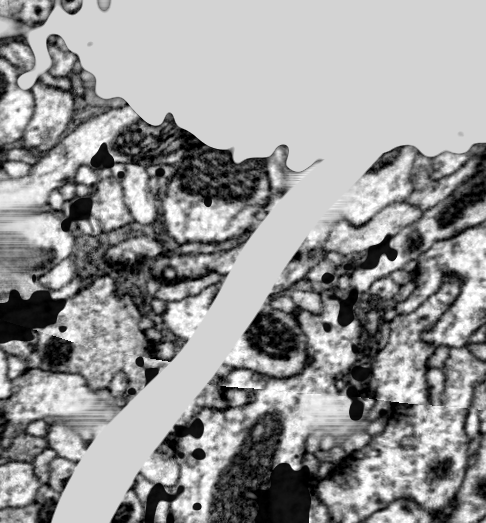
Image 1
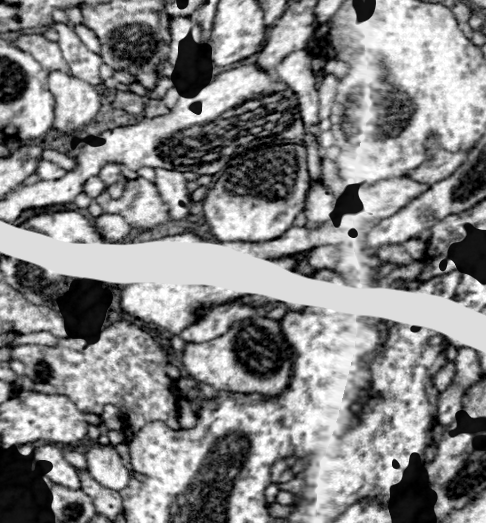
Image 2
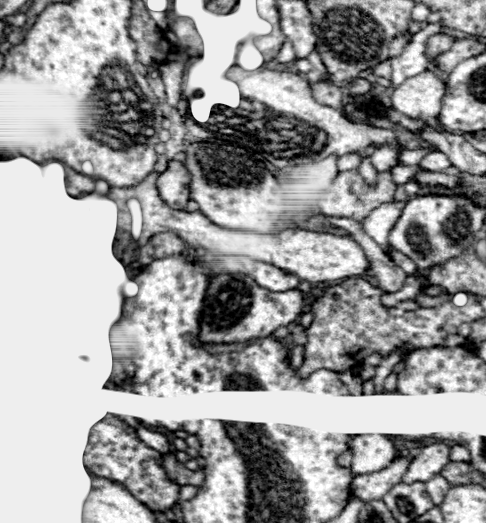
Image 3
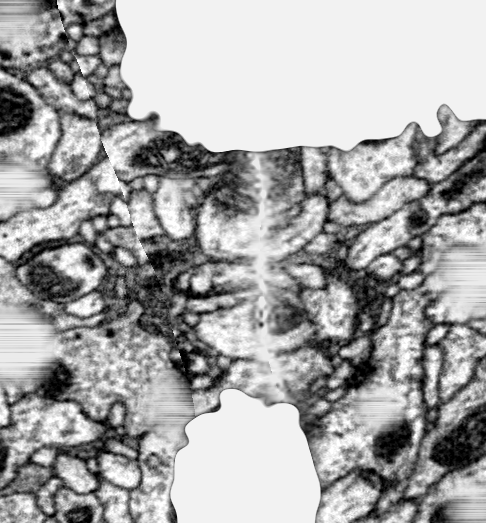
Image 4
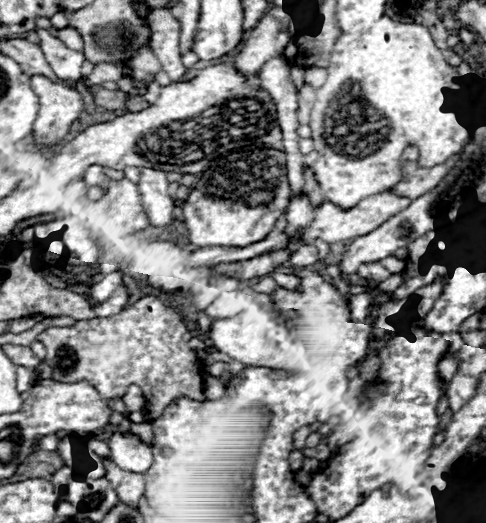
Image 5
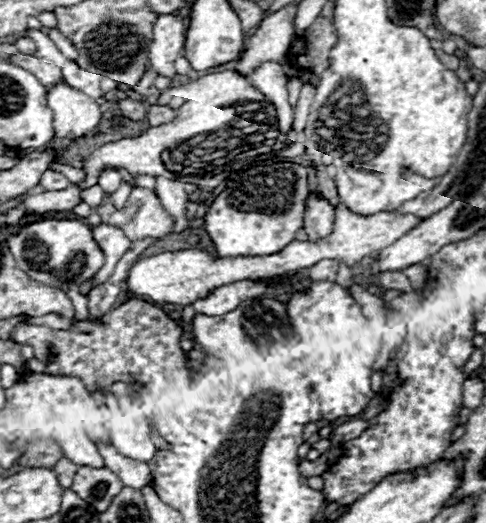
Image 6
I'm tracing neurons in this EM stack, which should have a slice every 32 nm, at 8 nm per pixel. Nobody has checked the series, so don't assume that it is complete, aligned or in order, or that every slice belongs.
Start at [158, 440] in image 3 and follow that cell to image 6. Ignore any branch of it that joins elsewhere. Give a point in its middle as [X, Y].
[351, 430]

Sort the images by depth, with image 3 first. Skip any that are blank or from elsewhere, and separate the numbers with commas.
3, 6, 2, 5, 1, 4

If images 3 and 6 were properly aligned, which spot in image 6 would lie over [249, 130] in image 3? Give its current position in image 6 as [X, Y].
[242, 149]

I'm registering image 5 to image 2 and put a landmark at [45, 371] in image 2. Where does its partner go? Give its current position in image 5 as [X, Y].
[66, 356]

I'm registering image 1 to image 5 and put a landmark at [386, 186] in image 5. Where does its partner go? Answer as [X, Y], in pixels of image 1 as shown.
[397, 199]

